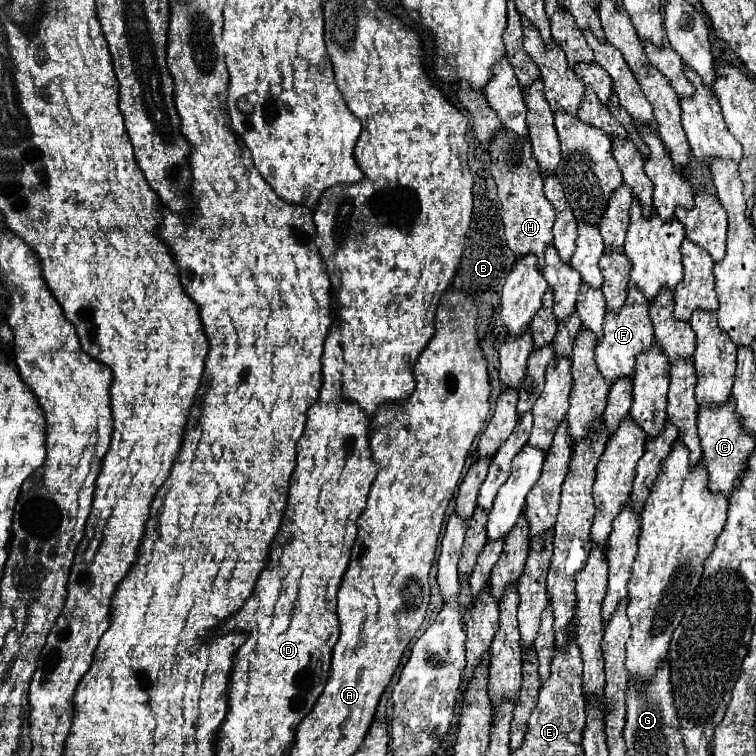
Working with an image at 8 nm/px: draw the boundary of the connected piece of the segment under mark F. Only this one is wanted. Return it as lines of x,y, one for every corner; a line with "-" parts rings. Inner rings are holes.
629,290
625,308
619,314
605,316
603,322
603,340
595,348
597,368
607,384
615,384
619,378
631,378
635,372
635,362
639,352
647,352
653,346
653,324
649,320
649,302
641,292

